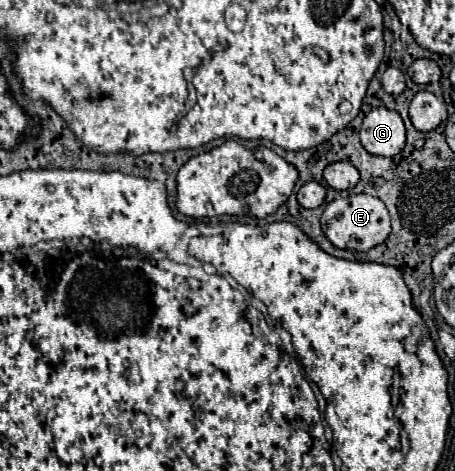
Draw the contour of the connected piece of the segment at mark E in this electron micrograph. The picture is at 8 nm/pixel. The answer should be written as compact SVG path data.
M352 194L330 202L320 218L320 224L336 248L346 248L350 240L358 240L358 252L368 252L370 248L382 244L390 234L388 210L380 198L370 194Z

